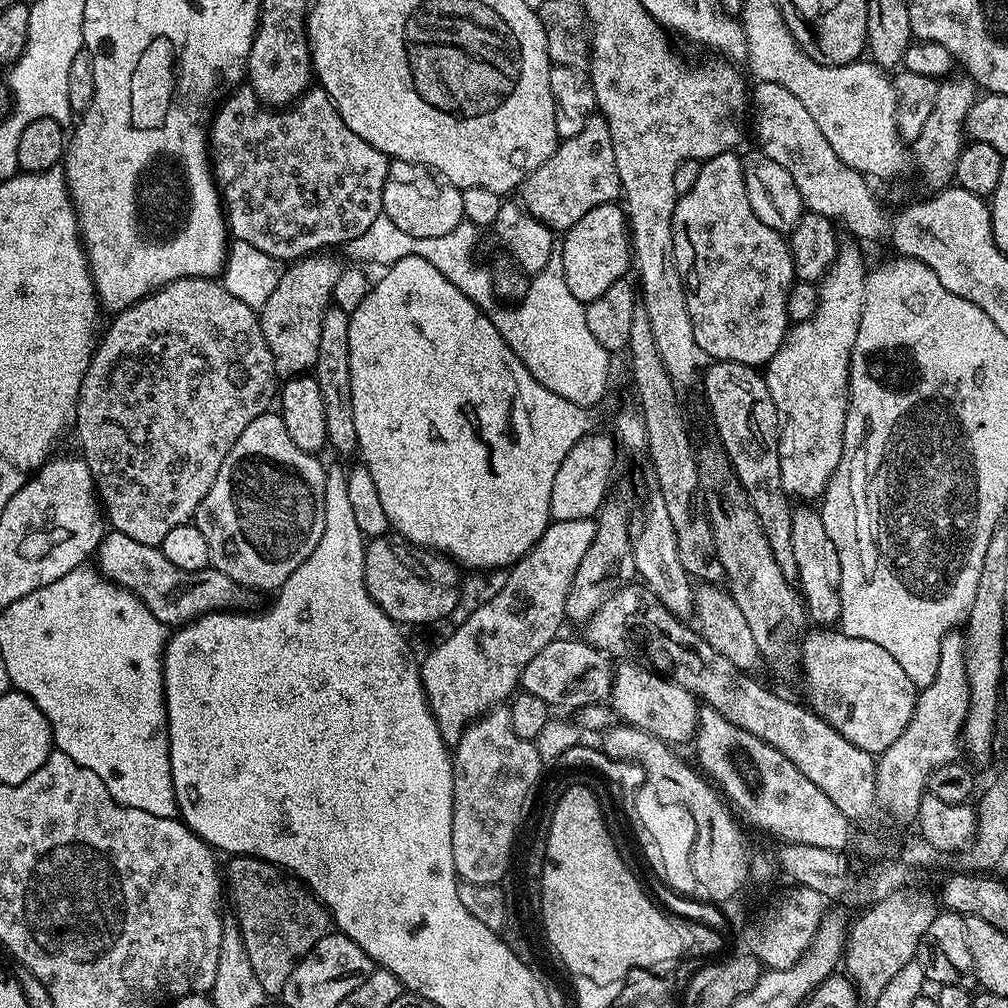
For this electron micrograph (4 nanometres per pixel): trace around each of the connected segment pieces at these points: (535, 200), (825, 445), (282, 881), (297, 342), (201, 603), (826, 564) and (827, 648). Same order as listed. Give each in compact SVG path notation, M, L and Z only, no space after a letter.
M594 114L590 118L586 118L586 126L582 126L582 130L578 130L578 134L574 134L574 138L560 140L554 154L550 154L550 158L546 158L546 162L542 162L542 166L538 166L538 170L530 173L520 184L518 195L524 199L524 210L534 218L541 220L556 234L567 232L570 226L574 226L574 222L578 222L578 218L590 214L590 210L594 210L594 206L619 201L622 196L620 178L618 166L614 160L614 142L606 118Z
M845 247L839 253L837 260L832 264L824 279L819 281L820 301L816 312L809 320L800 323L793 323L788 330L788 336L784 339L784 345L778 350L778 354L774 354L774 358L770 358L766 367L763 369L762 375L764 381L768 384L770 390L770 398L774 398L774 406L780 415L780 465L782 466L782 486L789 497L800 500L812 500L823 497L824 492L828 489L830 478L834 474L834 470L838 466L838 462L842 458L842 446L844 445L844 427L846 426L846 414L848 413L848 367L850 366L850 358L852 357L852 347L854 346L854 338L858 338L858 326L862 322L862 306L866 298L866 267L864 268L864 260L855 252L854 249Z
M233 856L227 861L226 896L232 899L232 908L236 911L235 927L240 929L240 937L246 946L246 958L254 966L254 975L262 985L265 997L279 997L284 991L286 978L294 970L298 961L330 931L330 917L327 908L291 875L285 874L276 865L260 860L257 856Z
M313 254L289 263L278 286L274 286L274 294L270 294L258 310L266 346L270 346L274 366L281 377L291 378L307 373L318 358L322 318L332 304L334 282L338 282L342 271L342 264L328 255L332 254Z
M115 530L105 535L94 553L94 560L100 563L100 576L137 596L146 610L150 610L150 614L154 614L154 618L158 618L158 622L166 626L183 626L207 612L239 609L246 596L245 589L226 578L226 574L222 574L217 568L209 566L193 572L178 570L178 566L169 562L159 547L134 542L134 538L126 538L126 534Z
M793 511L791 520L791 546L794 551L796 580L808 619L816 626L832 626L840 619L841 563L838 561L837 547L830 541L822 524L819 511Z
M839 630L812 631L807 633L802 646L802 676L804 672L805 678L808 679L813 711L830 726L834 726L834 730L838 730L842 738L854 742L858 750L873 754L884 752L886 746L893 744L902 735L902 730L910 726L918 695L914 682L906 678L906 670L898 666L896 659L884 647L874 642L866 642L866 638L850 638Z

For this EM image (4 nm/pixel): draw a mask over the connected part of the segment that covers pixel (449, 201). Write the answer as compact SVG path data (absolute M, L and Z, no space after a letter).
M392 160L388 165L386 186L382 190L383 215L388 216L398 230L406 230L406 234L414 238L438 238L442 234L450 234L454 226L465 220L462 196L461 189L443 178L437 178L431 168Z

